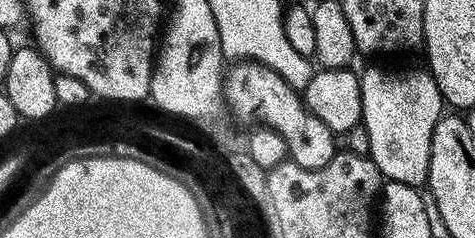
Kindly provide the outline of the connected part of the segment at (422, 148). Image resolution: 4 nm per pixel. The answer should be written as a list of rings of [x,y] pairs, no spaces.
[[[377,67],[360,74],[362,126],[369,141],[368,154],[390,181],[420,188],[428,182],[432,135],[445,111],[442,93],[428,70],[395,73]]]

